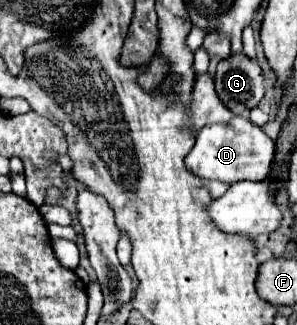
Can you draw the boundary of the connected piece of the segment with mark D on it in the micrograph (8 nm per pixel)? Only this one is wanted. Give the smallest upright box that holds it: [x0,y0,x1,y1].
[186,117,274,183]

